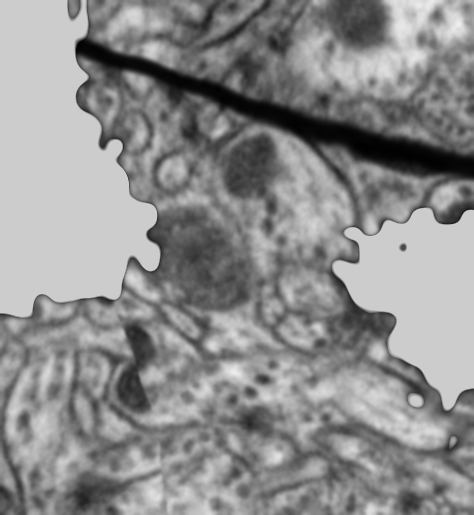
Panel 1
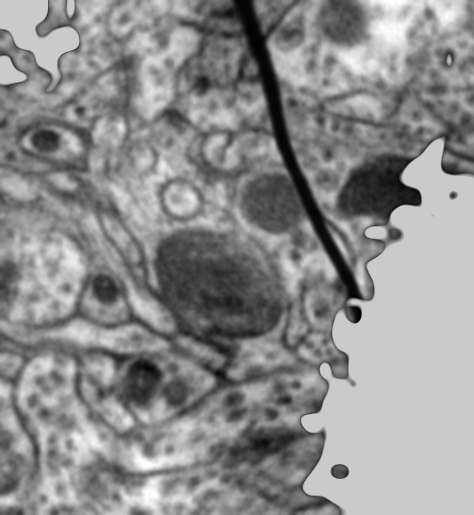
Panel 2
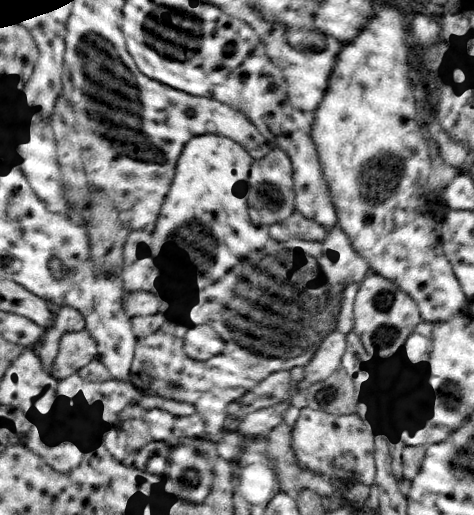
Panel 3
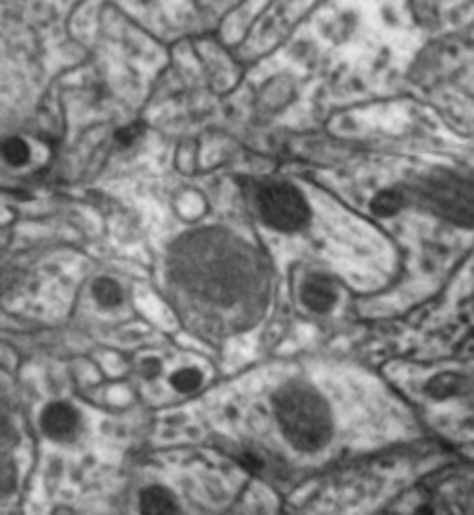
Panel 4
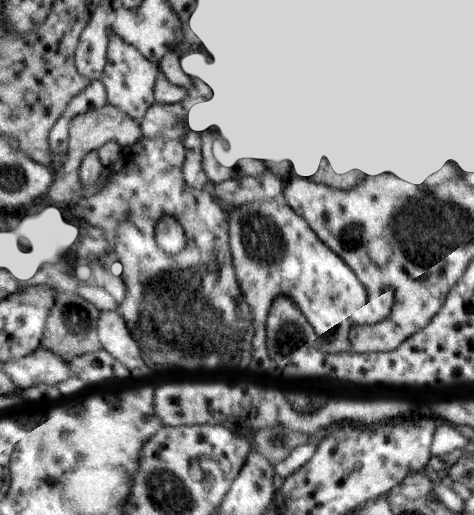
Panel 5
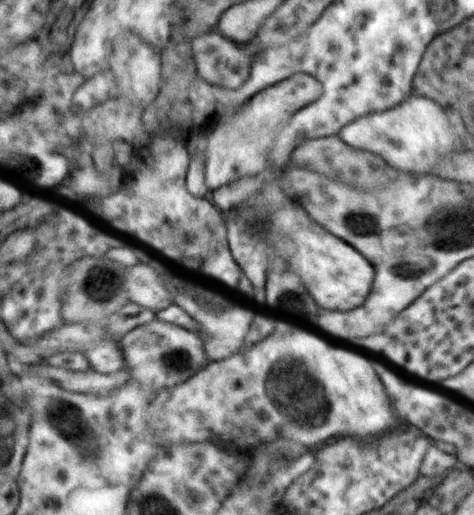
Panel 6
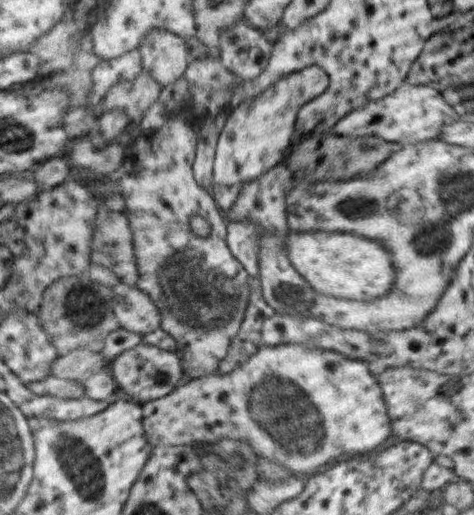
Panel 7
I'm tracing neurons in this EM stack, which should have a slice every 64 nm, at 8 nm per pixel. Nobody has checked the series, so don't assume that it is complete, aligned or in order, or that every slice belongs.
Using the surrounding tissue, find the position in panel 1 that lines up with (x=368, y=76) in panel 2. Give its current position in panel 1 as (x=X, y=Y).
(x=377, y=80)

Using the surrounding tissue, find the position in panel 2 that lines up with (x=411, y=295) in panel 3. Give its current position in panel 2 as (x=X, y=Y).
(x=166, y=420)

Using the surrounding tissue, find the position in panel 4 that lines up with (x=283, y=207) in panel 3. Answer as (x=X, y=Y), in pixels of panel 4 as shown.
(x=304, y=305)

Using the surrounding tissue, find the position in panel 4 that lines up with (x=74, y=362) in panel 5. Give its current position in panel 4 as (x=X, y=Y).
(x=110, y=334)

